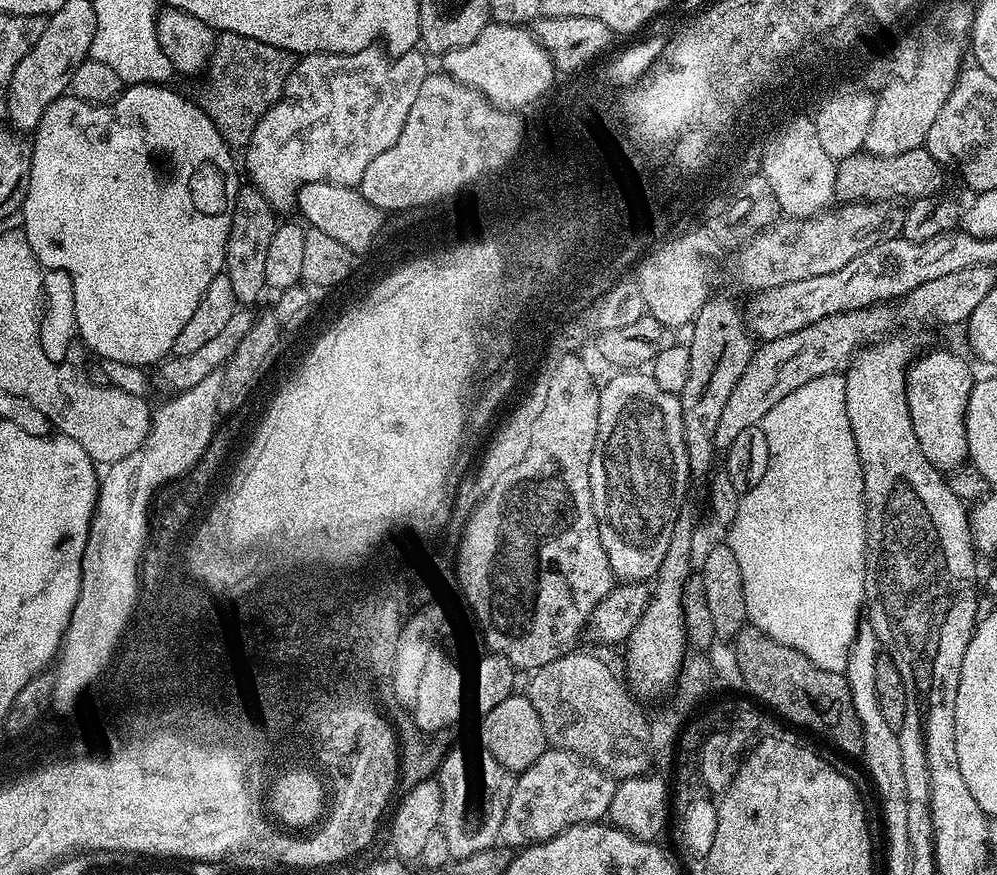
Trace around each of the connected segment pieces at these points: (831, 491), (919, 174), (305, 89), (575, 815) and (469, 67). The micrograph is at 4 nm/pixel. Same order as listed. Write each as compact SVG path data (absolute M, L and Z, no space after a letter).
M841 373L826 374L822 378L814 378L806 382L806 386L798 386L794 394L786 394L774 410L770 410L760 421L759 428L766 434L766 446L770 450L770 458L766 466L766 474L762 474L762 482L740 497L737 516L727 529L727 546L735 550L744 568L742 586L746 594L746 614L750 624L764 632L780 644L800 651L822 671L843 673L851 654L852 643L856 632L862 625L862 613L866 608L864 595L864 579L866 578L866 553L868 553L868 532L864 529L864 493L860 491L864 483L864 475L860 469L858 450L854 442L854 434L850 430L850 418L846 418L846 382Z
M921 146L897 156L869 156L857 154L839 161L836 169L836 197L840 202L872 202L875 196L896 196L901 192L915 201L924 196L935 196L944 184L945 169Z
M373 46L354 54L309 52L301 55L286 78L280 101L266 110L258 126L254 126L254 134L242 152L242 168L252 179L249 180L251 187L257 188L277 213L293 211L294 197L306 184L322 182L347 188L359 185L366 166L370 166L382 150L390 150L394 142L398 142L398 134L402 134L402 126L406 126L406 114L410 114L410 106L414 106L414 98L418 98L418 89L430 74L430 67L424 61L423 51L391 56L378 49Z
M565 750L544 751L524 772L515 777L512 797L506 806L506 818L502 818L500 840L519 850L530 844L540 844L554 838L559 832L576 824L595 824L608 815L604 800L600 804L588 804L592 788L588 788L588 768L591 761Z
M490 22L470 46L443 53L442 60L447 75L481 92L495 108L505 110L527 109L525 100L540 95L551 79L547 56L532 45L528 36L523 34L522 26L514 24Z

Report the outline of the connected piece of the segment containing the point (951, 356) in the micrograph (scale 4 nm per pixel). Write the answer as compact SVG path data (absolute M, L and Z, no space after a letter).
M928 352L921 360L913 359L908 369L906 398L910 406L910 422L918 434L918 446L930 462L942 474L951 474L965 467L968 460L966 446L966 406L974 375L968 364L952 352Z

